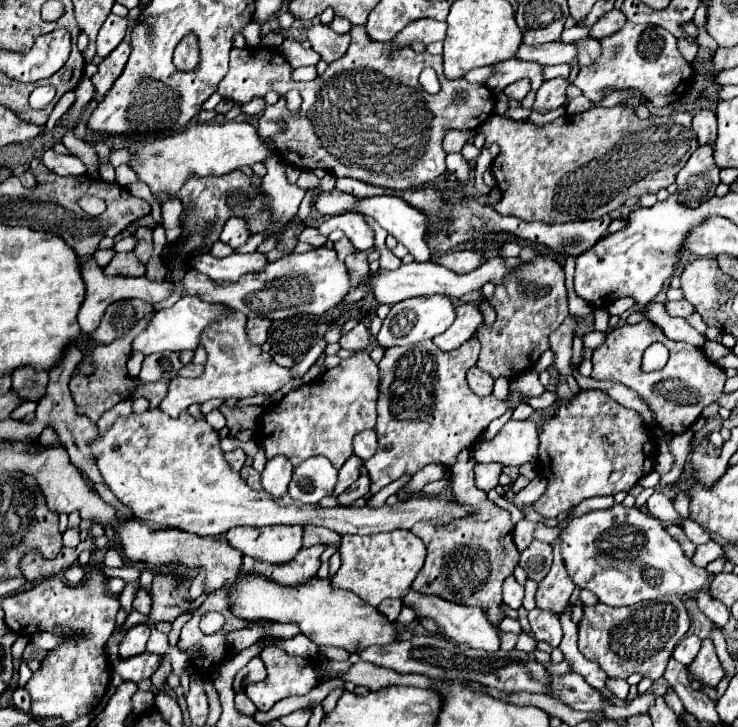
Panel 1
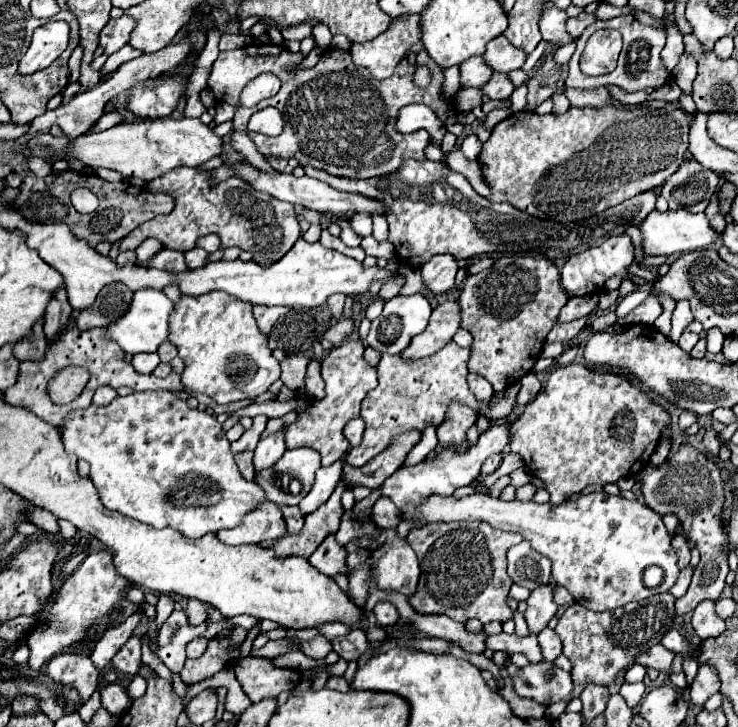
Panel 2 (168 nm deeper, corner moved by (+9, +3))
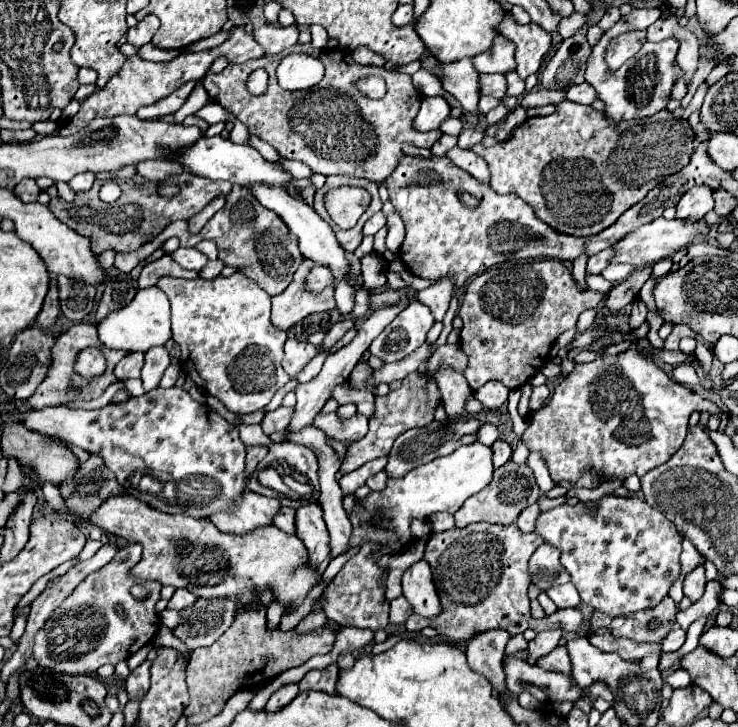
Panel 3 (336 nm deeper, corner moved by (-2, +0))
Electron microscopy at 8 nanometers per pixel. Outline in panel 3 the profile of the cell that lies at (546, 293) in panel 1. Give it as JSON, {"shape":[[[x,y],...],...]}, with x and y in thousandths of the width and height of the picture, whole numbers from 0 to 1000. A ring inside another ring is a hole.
{"shape":[[[755,356],[684,359],[644,378],[622,425],[622,436],[627,439],[622,475],[627,477],[627,483],[633,483],[636,491],[633,513],[627,513],[633,527],[638,530],[638,535],[649,535],[660,524],[679,524],[690,535],[709,532],[744,497],[744,486],[755,464],[763,455],[776,453],[782,436],[795,425],[806,425],[814,411],[817,403],[787,398],[774,381],[774,370]]]}

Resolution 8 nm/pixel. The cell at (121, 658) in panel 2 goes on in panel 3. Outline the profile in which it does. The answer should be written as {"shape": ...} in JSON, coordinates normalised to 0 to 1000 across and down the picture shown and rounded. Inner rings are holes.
{"shape":[[[194,909],[169,934],[169,948],[172,948],[178,961],[191,961],[199,953],[199,945],[202,945],[202,917],[205,917],[205,909]]]}

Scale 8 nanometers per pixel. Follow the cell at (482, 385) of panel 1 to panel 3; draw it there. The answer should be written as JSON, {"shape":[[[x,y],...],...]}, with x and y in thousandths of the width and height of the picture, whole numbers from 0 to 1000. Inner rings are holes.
{"shape":[[[665,524],[665,527],[657,527],[652,535],[644,538],[644,549],[649,549],[657,563],[679,563],[679,557],[687,554],[687,543],[690,543],[690,535],[682,532],[682,527],[676,524]]]}

